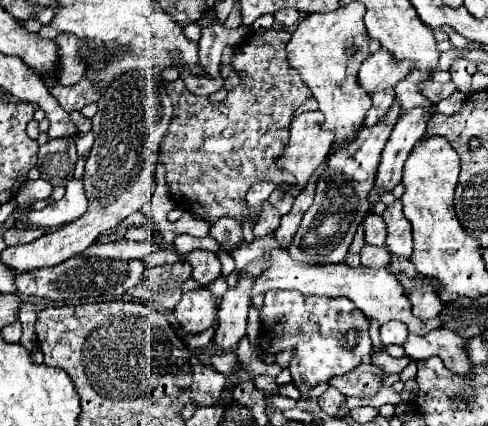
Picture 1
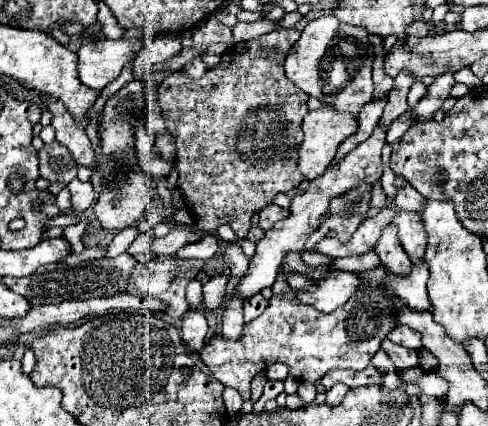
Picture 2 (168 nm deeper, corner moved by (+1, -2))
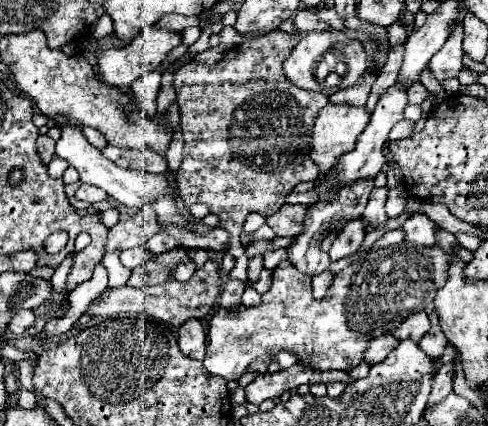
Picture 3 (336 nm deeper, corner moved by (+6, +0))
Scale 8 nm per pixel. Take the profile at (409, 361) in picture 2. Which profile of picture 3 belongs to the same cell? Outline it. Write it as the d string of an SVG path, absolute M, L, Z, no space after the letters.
M383 333L377 339L369 341L369 347L365 349L365 363L367 365L377 365L381 363L395 347L399 345L399 339L395 339L391 333Z

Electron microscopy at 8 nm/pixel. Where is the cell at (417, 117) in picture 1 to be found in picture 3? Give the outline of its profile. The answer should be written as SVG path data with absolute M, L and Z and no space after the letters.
M463 21L455 25L455 31L449 35L445 45L431 57L431 73L435 79L443 81L449 77L457 77L463 69Z

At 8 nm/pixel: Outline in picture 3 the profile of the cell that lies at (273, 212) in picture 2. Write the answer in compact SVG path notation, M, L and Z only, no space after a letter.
M283 205L275 215L267 217L267 225L275 231L277 237L297 237L303 231L305 223L305 205Z

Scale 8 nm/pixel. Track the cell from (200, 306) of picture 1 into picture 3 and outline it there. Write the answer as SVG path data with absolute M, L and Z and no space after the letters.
M189 319L179 327L179 349L183 355L189 355L191 359L201 361L205 357L207 347L207 333L199 319Z

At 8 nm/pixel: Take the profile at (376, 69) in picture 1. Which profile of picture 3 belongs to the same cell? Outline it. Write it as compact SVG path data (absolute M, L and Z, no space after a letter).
M398 20L387 28L390 49L393 49L397 44L404 44L407 41L407 33Z

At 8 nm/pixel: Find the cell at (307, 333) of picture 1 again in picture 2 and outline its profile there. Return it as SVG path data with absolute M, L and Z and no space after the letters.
M288 253L286 259L282 261L282 265L279 269L278 279L276 283L272 285L272 297L270 297L270 303L266 307L266 311L256 317L254 321L246 323L244 325L244 331L242 331L242 339L240 341L228 341L224 339L222 335L216 335L202 351L200 351L200 357L202 361L206 363L206 367L212 371L212 375L224 385L224 387L232 387L236 389L242 399L250 399L250 381L254 375L258 375L260 369L264 369L264 363L274 363L274 361L280 361L280 363L286 363L290 367L290 373L300 381L300 383L310 383L310 385L318 385L318 381L324 377L324 373L332 371L332 369L366 369L370 365L370 359L372 359L372 353L376 353L380 349L380 343L386 339L388 331L394 329L394 319L392 319L392 309L390 309L390 299L392 297L402 297L406 301L408 307L414 307L418 311L426 311L428 305L430 305L430 299L426 295L426 281L428 281L428 269L426 265L420 261L414 265L414 271L408 279L400 279L388 271L384 271L382 267L378 269L372 269L372 271L364 271L362 275L366 277L366 287L360 289L360 301L358 305L352 309L352 307L340 307L332 313L322 313L314 307L308 307L308 305L302 305L302 303L296 303L294 299L294 291L290 289L290 285L280 277L280 271L300 271L304 273L310 279L320 279L324 277L330 270L330 267L324 265L324 267L308 267L302 257L298 253Z

